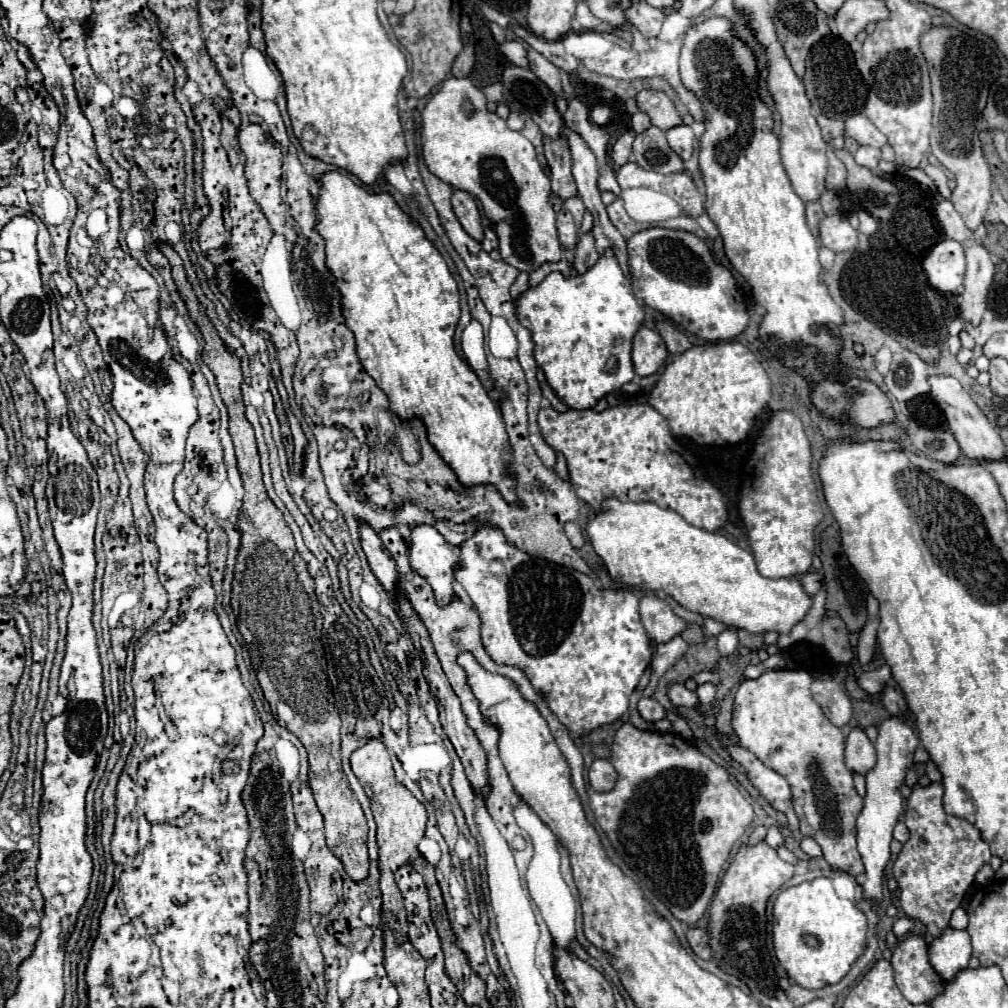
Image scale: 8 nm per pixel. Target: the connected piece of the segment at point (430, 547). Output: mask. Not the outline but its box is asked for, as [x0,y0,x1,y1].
[409,525,459,607]

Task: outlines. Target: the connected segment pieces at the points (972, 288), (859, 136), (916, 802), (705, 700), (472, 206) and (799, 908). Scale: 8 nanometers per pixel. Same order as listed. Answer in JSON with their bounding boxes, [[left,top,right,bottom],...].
[[961,243,995,325],[845,113,887,149],[893,783,991,929],[697,683,715,707],[453,191,483,241],[773,877,867,989]]

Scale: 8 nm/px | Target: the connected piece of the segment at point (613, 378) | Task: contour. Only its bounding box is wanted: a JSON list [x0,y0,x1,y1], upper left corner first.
[515,251,645,409]

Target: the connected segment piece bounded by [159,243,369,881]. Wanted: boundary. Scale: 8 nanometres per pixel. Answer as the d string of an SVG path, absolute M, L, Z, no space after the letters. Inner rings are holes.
M161 243L159 249L169 259L179 293L185 299L191 319L199 325L203 339L207 343L203 351L203 361L215 373L223 403L229 409L229 433L233 437L239 471L243 475L245 499L243 499L243 509L239 519L239 527L243 535L241 535L241 551L237 557L235 579L233 579L233 599L231 599L231 607L237 615L237 627L245 637L251 663L257 671L257 679L263 689L263 695L271 703L273 715L283 727L287 727L291 733L299 737L299 741L305 745L309 753L309 765L311 765L309 785L313 789L317 807L325 819L327 847L343 861L345 871L353 881L363 881L369 875L367 821L341 769L341 755L339 755L341 717L335 709L335 699L325 673L323 647L319 643L319 637L321 637L319 629L321 629L323 617L319 613L321 605L315 597L315 583L305 569L301 569L301 573L295 571L293 559L297 555L297 549L295 549L291 529L287 527L283 513L267 497L265 485L261 481L255 435L253 435L251 423L245 417L245 403L241 395L241 381L243 381L241 361L225 347L217 329L205 315L205 307L197 301L177 251L165 243Z

